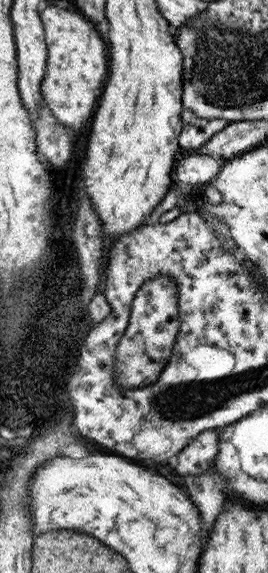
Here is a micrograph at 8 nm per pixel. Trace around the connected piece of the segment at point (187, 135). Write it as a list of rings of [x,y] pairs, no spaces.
[[[187,108],[181,112],[182,131],[178,136],[178,143],[187,152],[198,150],[208,144],[212,136],[216,136],[220,131],[227,128],[230,121],[227,119],[198,118]]]

